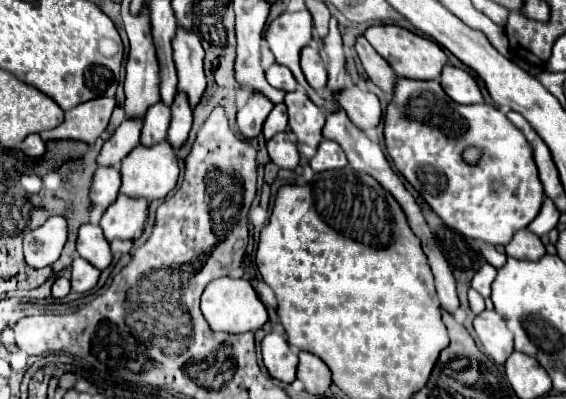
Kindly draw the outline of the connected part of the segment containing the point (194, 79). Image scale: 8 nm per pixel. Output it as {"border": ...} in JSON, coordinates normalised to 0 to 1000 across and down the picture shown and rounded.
{"border":[[[313,70],[306,95],[306,150],[316,190],[316,226],[330,231],[337,266],[348,266],[366,206],[359,185],[359,115],[337,75]]]}

